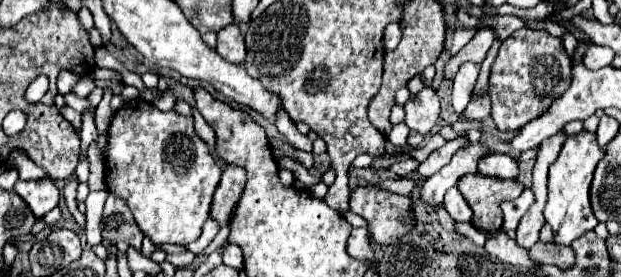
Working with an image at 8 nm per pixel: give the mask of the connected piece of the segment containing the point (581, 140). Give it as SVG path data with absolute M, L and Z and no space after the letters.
M581 131L577 135L569 135L557 161L549 169L549 201L545 207L545 219L553 227L555 243L571 245L577 237L591 231L599 221L591 213L589 203L589 185L593 179L595 165L601 161L605 151L597 145L597 135L589 131Z

